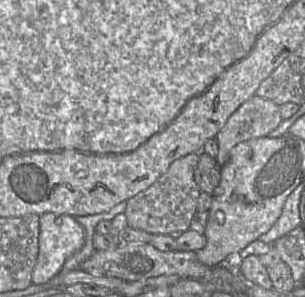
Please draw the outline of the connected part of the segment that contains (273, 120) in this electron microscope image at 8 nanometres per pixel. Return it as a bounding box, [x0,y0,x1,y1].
[215,95,283,167]

